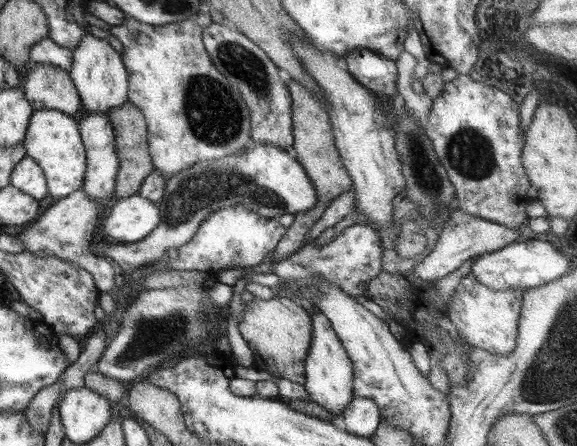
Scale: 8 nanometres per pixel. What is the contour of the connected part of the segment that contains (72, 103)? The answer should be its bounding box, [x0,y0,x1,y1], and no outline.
[24,64,82,117]

